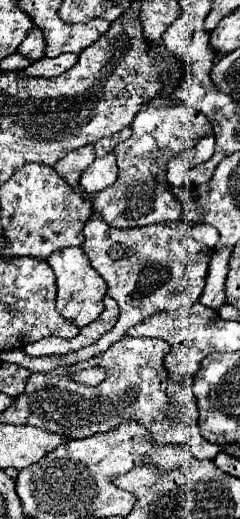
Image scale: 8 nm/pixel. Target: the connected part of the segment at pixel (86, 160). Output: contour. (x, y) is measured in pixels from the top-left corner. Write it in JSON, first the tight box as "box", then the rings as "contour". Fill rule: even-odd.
{"box":[55,145,95,199],"contour":[[[85,145],[85,147],[81,147],[81,149],[77,149],[77,151],[71,151],[69,155],[65,155],[65,157],[63,157],[61,161],[57,161],[57,165],[55,165],[55,171],[57,171],[73,189],[77,189],[79,193],[83,193],[85,199],[91,199],[91,197],[81,189],[79,177],[81,177],[81,173],[93,163],[93,159],[95,159],[95,149],[93,149],[93,145]]]}

